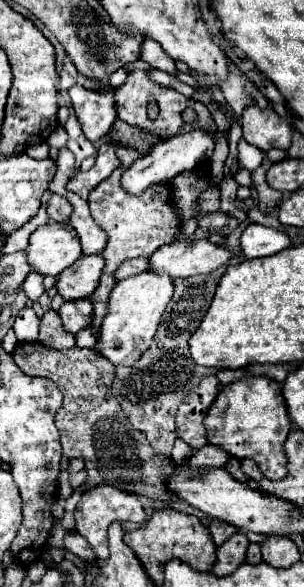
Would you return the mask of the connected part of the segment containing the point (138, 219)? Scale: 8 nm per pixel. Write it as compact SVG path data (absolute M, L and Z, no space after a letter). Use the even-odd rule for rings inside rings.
M118 143L116 155L122 161L122 166L115 169L110 177L102 181L90 193L90 199L88 199L94 221L108 233L108 245L102 251L102 257L104 257L106 263L104 263L104 269L102 269L100 285L90 297L90 301L94 305L94 319L92 319L92 333L94 335L98 335L102 319L108 313L110 291L116 285L116 279L114 279L116 269L132 257L150 255L150 253L158 251L162 245L174 243L176 237L182 231L182 221L180 221L180 217L178 217L178 213L172 205L172 183L160 183L160 185L150 187L148 191L142 191L140 195L128 195L126 191L122 191L121 176L125 169L128 169L134 161L138 161L142 157L142 153L138 153L136 149L130 149L128 145Z

